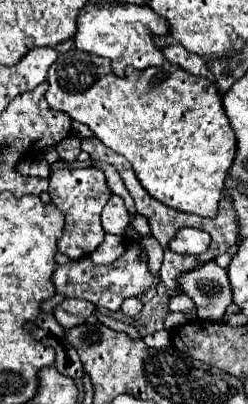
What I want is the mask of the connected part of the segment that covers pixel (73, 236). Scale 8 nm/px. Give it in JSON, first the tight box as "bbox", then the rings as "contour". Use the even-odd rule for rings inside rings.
{"bbox":[49,166,111,260],"contour":[[[93,166],[89,168],[61,168],[49,176],[49,196],[51,202],[63,212],[65,228],[63,236],[57,240],[59,252],[77,260],[91,254],[105,238],[105,230],[101,226],[101,210],[107,204],[111,190],[107,188],[105,174]]]}

